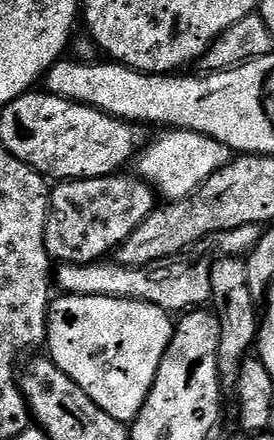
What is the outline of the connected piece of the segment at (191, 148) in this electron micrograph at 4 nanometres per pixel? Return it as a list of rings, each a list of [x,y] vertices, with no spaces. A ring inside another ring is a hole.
[[[171,130],[163,135],[167,136],[152,144],[150,141],[138,153],[137,165],[139,164],[140,172],[138,175],[167,202],[184,200],[188,194],[200,188],[217,169],[224,168],[233,156],[231,149],[224,148],[221,142],[208,140],[206,136],[196,132]]]

